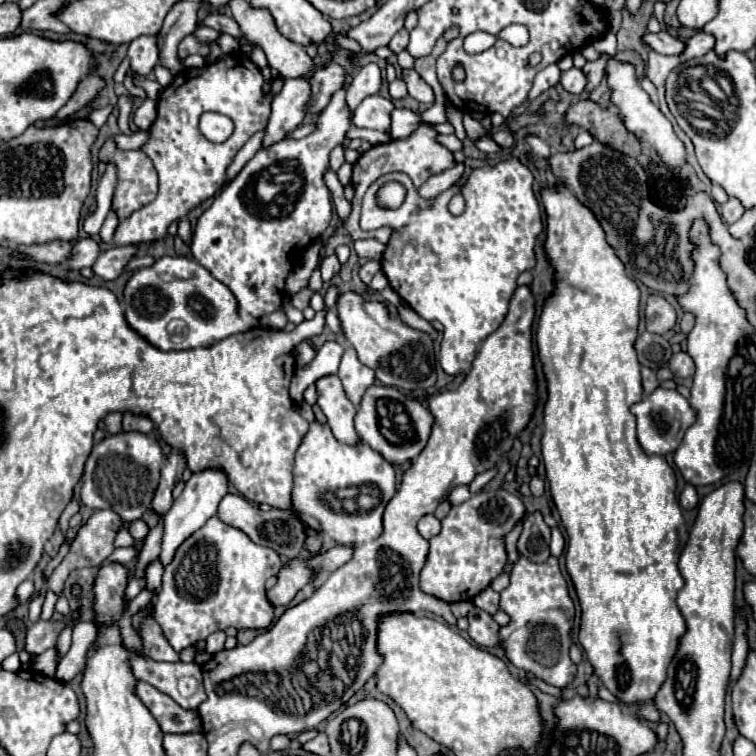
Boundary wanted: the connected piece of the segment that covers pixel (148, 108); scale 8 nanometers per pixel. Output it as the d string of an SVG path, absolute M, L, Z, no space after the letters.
M145 100L137 110L135 110L135 124L139 126L151 126L155 120L155 102Z

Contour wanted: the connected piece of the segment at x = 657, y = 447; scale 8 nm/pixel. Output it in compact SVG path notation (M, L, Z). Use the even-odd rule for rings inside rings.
M657 388L651 396L645 396L641 402L631 406L631 414L637 420L637 440L639 446L647 454L669 454L675 452L675 448L681 444L685 430L695 422L697 412L691 408L687 398L683 398L677 390L665 390ZM659 418L663 426L659 426Z

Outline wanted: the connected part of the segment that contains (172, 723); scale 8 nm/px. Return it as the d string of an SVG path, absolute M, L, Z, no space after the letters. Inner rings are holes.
M137 680L135 694L153 714L153 718L159 722L163 732L173 732L173 734L201 732L201 718L197 716L197 712L183 710L171 696L159 692L155 686Z

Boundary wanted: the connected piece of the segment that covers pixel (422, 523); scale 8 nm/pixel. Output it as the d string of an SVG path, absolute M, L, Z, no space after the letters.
M427 514L427 516L423 516L423 518L419 520L417 530L419 530L419 534L421 534L425 540L429 540L429 538L433 538L433 536L441 530L441 522L439 522L433 514Z

